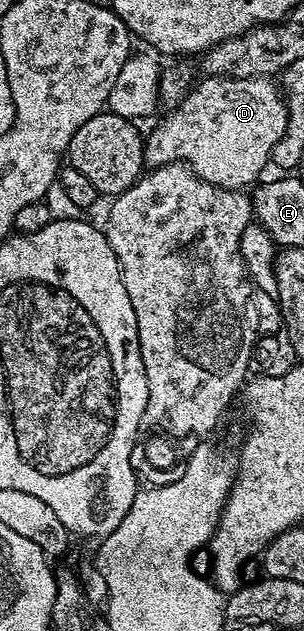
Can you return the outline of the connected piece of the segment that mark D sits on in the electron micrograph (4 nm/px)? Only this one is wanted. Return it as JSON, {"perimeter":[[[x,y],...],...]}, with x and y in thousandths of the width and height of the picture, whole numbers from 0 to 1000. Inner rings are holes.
{"perimeter":[[[684,122],[658,127],[664,132],[632,139],[599,163],[582,165],[553,177],[556,184],[507,204],[477,220],[477,257],[493,266],[533,265],[543,258],[605,258],[635,266],[638,274],[668,287],[681,287],[711,296],[730,296],[737,303],[786,303],[836,295],[875,276],[872,263],[888,263],[898,250],[905,230],[918,230],[918,217],[944,204],[944,166],[928,139],[895,124],[862,122],[852,125],[694,125]]]}

